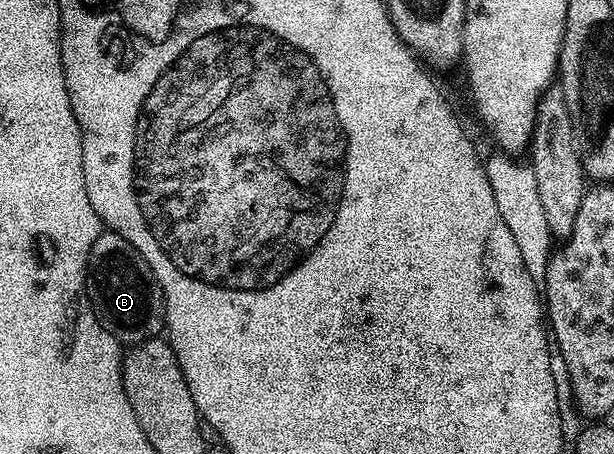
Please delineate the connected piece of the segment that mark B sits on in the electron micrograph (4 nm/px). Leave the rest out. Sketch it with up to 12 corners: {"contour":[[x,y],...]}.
{"contour":[[101,230],[88,299],[117,344],[165,330],[164,294],[146,261]]}

